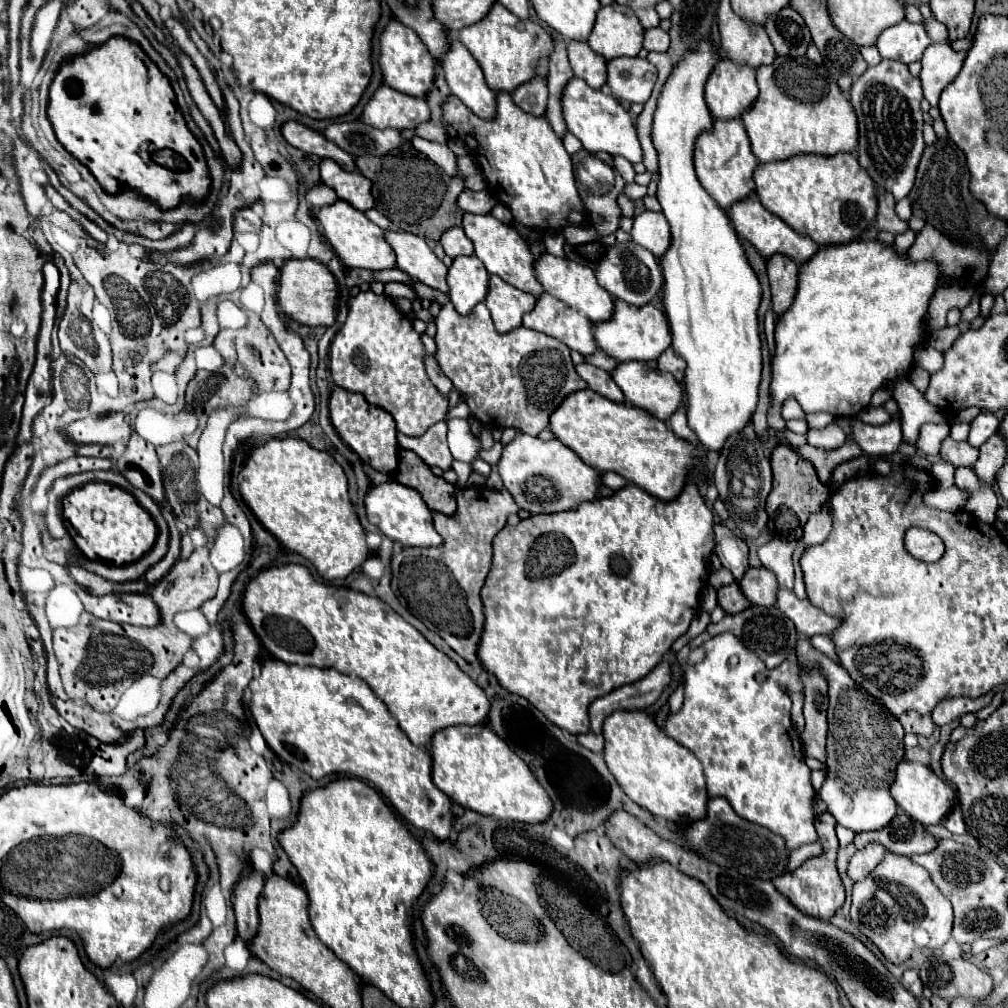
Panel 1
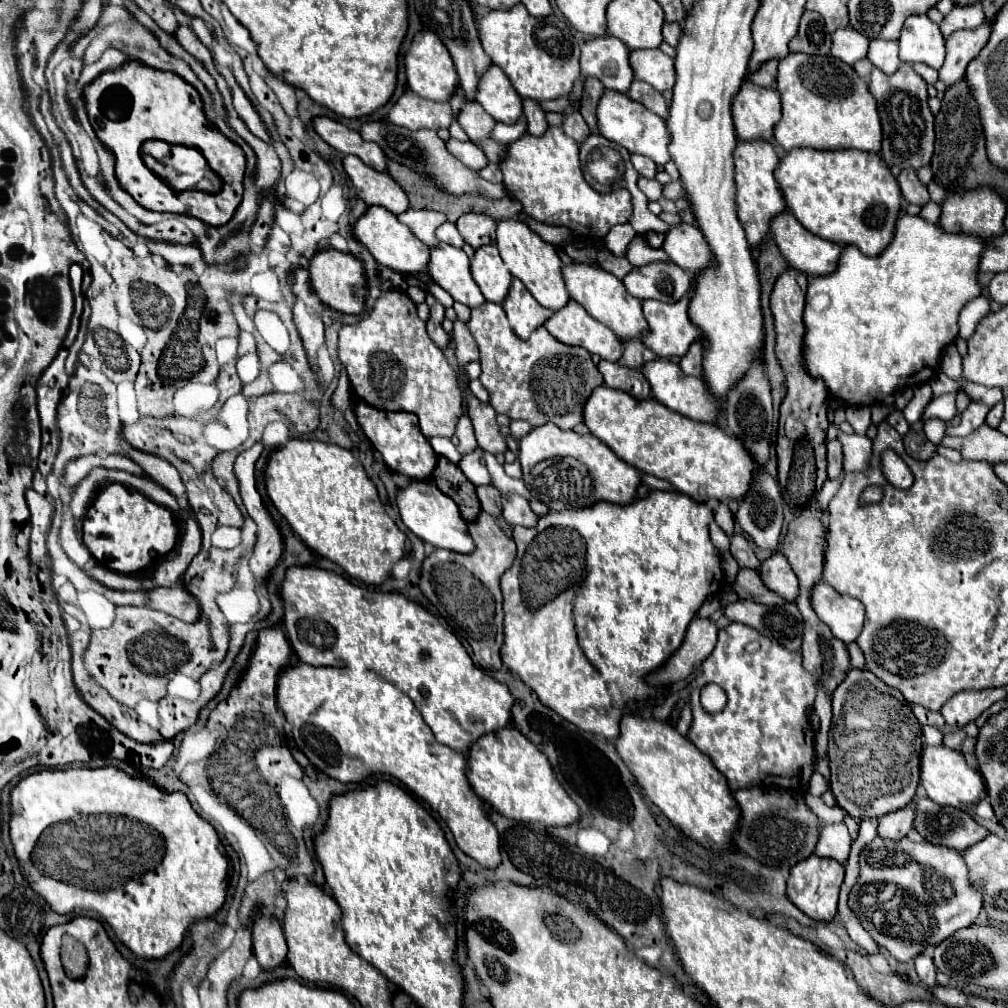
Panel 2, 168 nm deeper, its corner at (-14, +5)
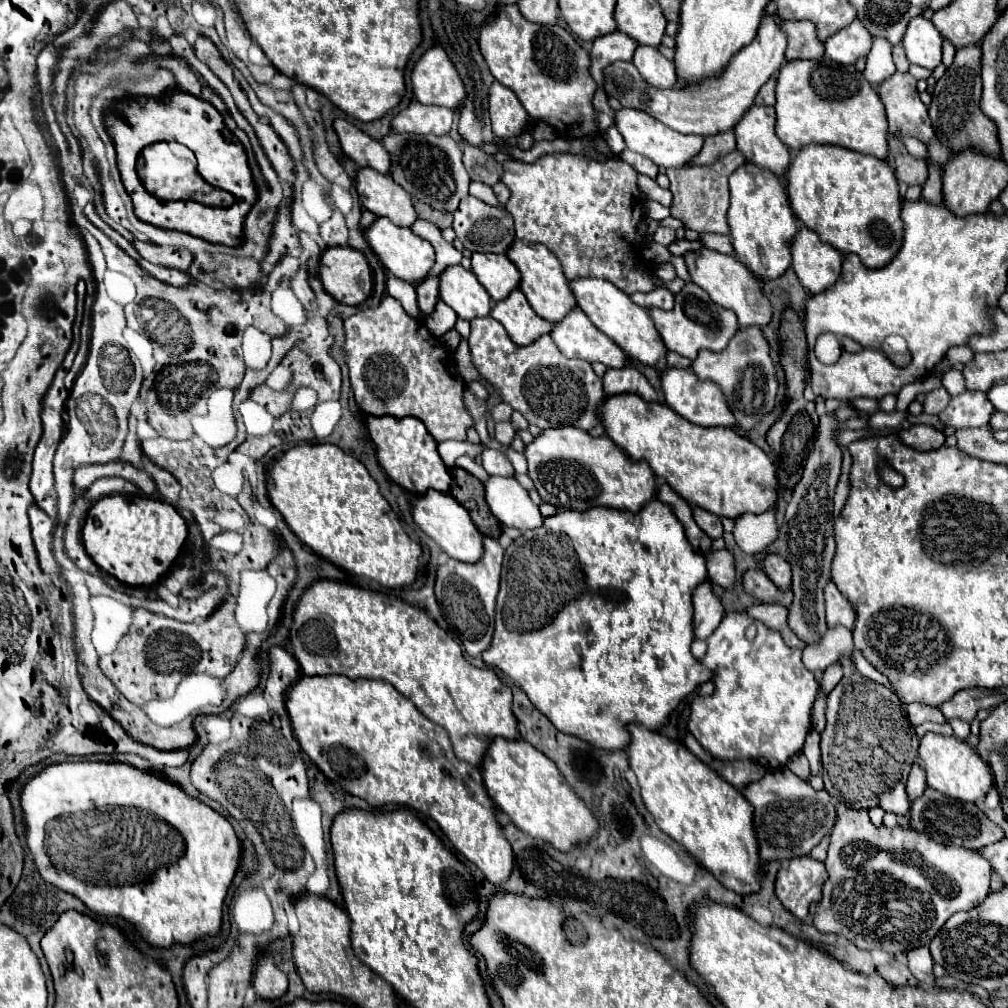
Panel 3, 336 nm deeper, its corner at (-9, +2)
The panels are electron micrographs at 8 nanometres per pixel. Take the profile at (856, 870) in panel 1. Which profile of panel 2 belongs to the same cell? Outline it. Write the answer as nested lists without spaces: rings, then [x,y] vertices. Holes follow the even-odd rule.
[[[915,800],[909,802],[905,808],[899,808],[891,814],[879,818],[879,836],[881,838],[903,838],[913,828],[915,820]]]

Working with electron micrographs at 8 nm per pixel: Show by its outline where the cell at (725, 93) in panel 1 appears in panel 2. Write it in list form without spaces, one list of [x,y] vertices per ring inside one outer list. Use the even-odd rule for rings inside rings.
[[[745,80],[733,100],[733,120],[737,138],[743,142],[775,142],[773,128],[781,118],[781,100],[777,90],[763,90]]]

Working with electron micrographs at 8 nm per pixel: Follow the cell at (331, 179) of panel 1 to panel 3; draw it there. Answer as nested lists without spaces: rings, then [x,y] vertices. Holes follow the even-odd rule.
[[[370,167],[356,171],[356,191],[364,209],[378,217],[388,217],[394,225],[410,227],[416,221],[410,193],[392,181],[390,175],[376,173]]]

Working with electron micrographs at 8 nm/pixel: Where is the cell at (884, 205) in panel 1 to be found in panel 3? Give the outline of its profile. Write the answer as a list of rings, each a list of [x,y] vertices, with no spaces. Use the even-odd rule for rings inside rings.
[[[890,141],[890,151],[896,159],[896,179],[900,183],[910,185],[924,185],[928,179],[928,165],[924,161],[914,159],[900,141]]]

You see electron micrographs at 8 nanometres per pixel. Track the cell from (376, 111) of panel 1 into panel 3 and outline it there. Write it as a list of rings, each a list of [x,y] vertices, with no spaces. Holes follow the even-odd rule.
[[[414,99],[392,119],[392,129],[398,133],[446,135],[452,125],[452,115],[446,107],[426,107]]]

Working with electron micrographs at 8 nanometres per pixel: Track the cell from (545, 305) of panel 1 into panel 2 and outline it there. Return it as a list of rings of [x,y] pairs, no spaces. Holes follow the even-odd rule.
[[[571,300],[565,308],[557,310],[547,322],[545,328],[563,344],[581,346],[591,354],[599,354],[603,360],[615,362],[623,354],[621,340],[615,334],[591,318],[585,308]]]

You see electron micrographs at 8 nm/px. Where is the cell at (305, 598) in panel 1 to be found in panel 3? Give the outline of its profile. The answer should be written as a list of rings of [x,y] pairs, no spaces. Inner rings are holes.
[[[316,579],[302,593],[294,609],[290,629],[292,655],[300,663],[304,675],[332,675],[340,673],[350,679],[382,679],[392,683],[416,709],[438,723],[450,737],[458,759],[478,767],[482,755],[494,737],[516,739],[518,723],[512,715],[512,691],[498,679],[492,669],[478,669],[464,659],[460,645],[422,609],[378,591],[360,589],[342,581]]]

